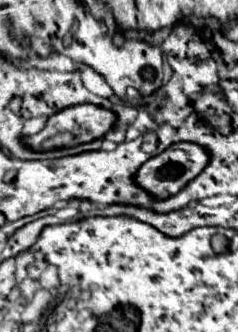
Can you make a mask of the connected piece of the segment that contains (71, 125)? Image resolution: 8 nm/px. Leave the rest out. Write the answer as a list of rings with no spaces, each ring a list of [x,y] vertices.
[[[75,105],[51,115],[45,129],[37,135],[25,137],[25,143],[35,151],[45,151],[51,149],[47,141],[65,131],[75,133],[75,141],[71,145],[87,143],[93,139],[101,139],[109,129],[113,129],[115,121],[117,115],[111,109],[103,109],[99,105]]]

